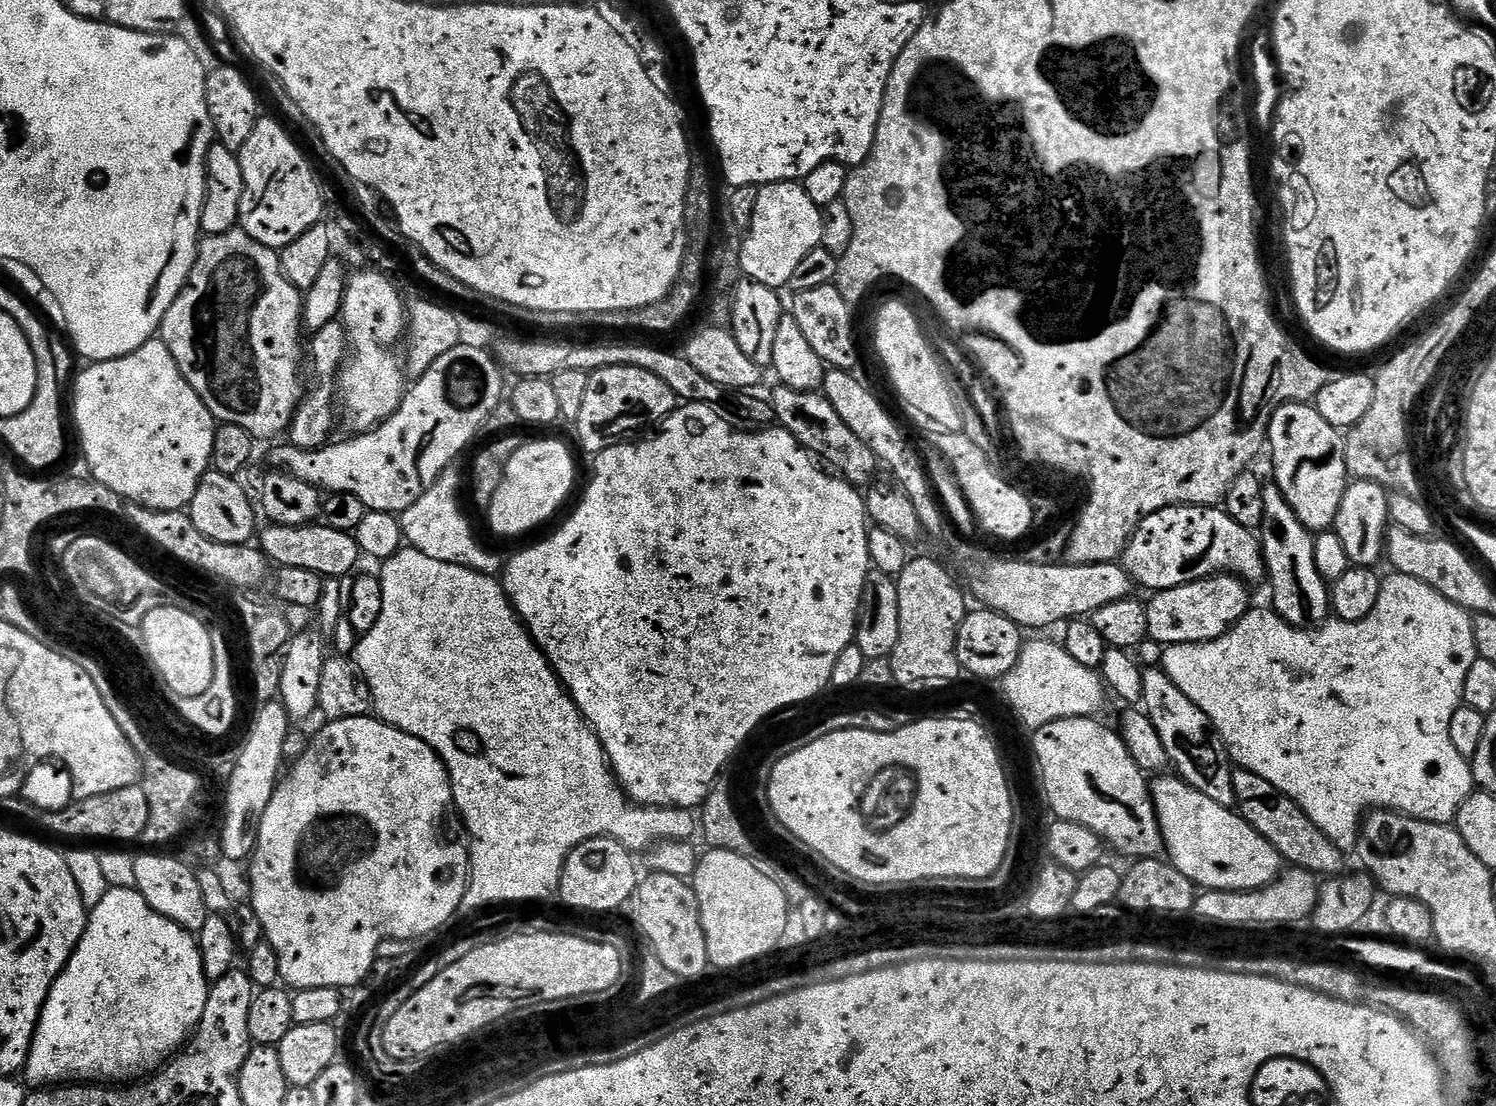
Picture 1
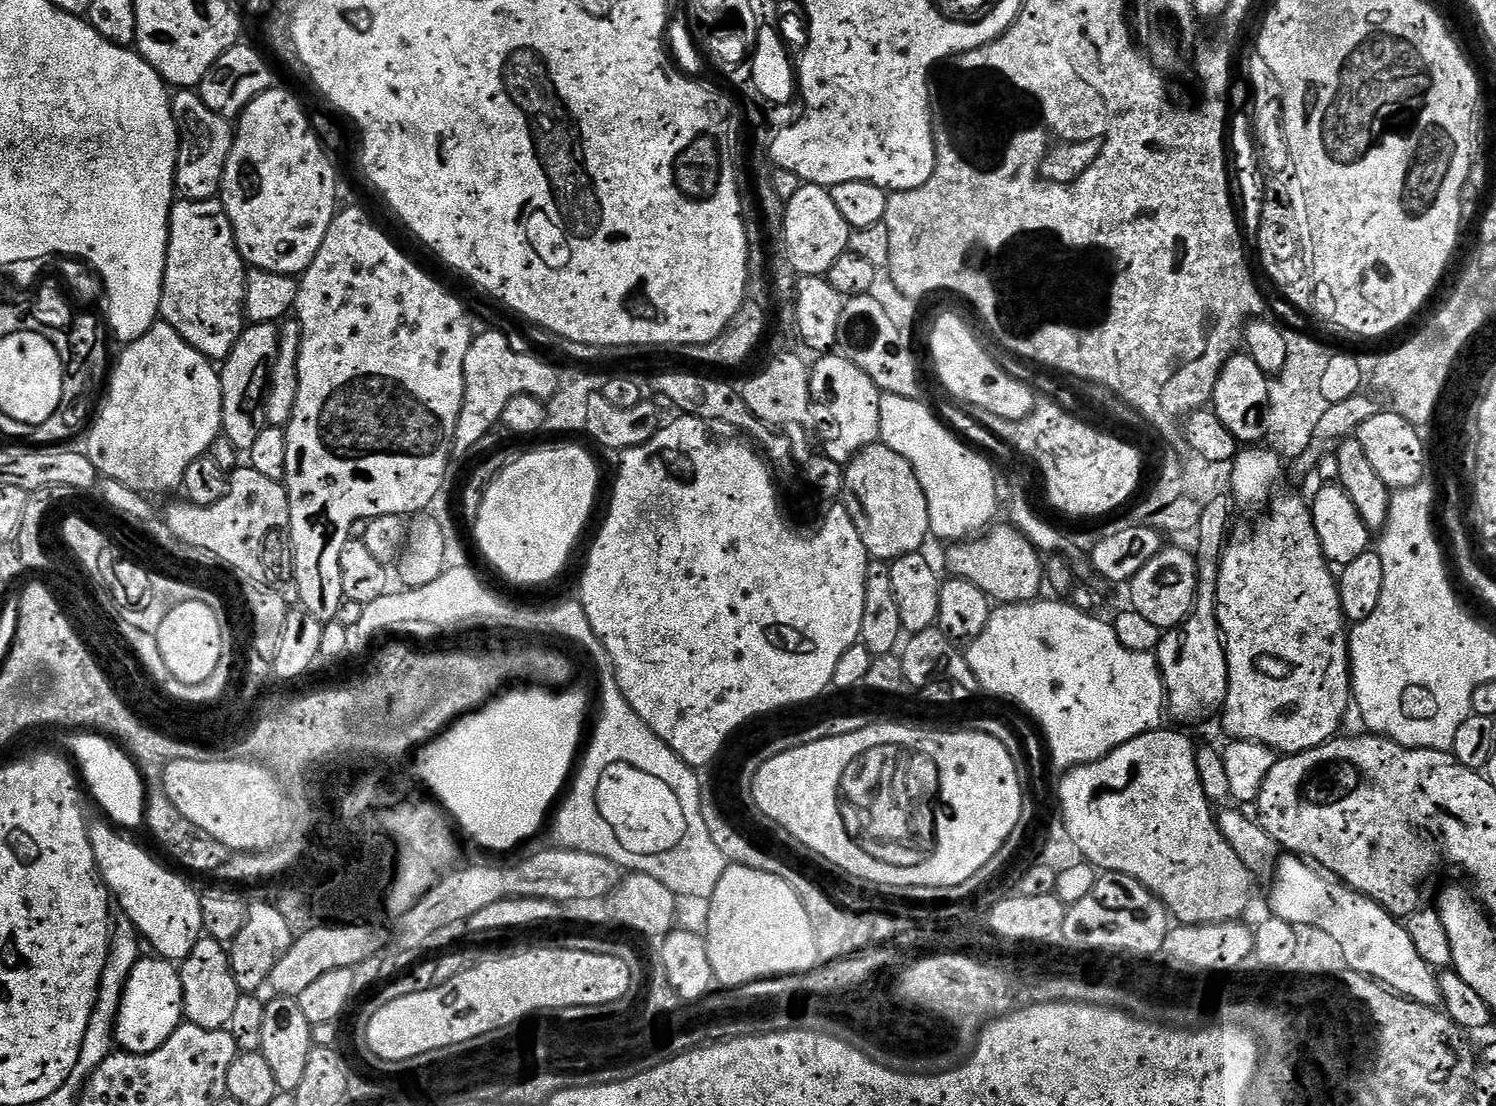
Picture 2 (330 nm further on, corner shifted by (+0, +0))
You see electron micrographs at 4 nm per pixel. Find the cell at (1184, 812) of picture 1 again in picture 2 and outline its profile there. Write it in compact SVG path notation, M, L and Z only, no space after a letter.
M1291 854L1279 857L1272 882L1272 893L1268 896L1268 904L1272 907L1271 915L1282 918L1291 924L1312 926L1326 931L1339 943L1339 948L1343 951L1343 957L1346 958L1349 969L1357 971L1371 980L1379 981L1385 988L1391 989L1397 995L1421 1003L1426 1007L1435 1008L1441 1003L1437 973L1424 961L1422 954L1418 954L1418 950L1414 950L1414 942L1410 938L1407 927L1397 917L1391 916L1381 904L1374 902L1369 896L1355 892L1347 884L1325 874L1309 861Z

